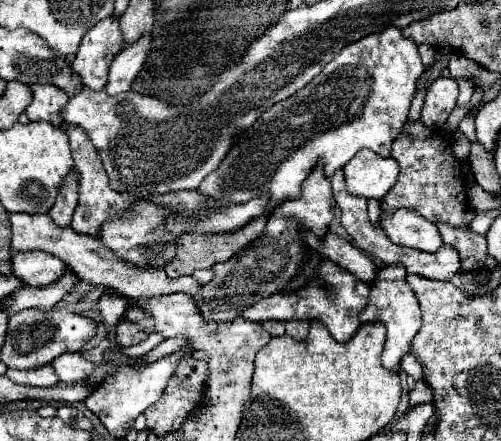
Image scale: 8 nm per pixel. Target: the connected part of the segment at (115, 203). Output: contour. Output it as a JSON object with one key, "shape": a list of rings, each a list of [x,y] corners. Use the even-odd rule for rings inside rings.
{"shape":[[[66,125],[66,133],[70,137],[70,147],[72,147],[72,157],[74,157],[74,167],[80,173],[80,197],[78,197],[78,207],[74,211],[74,219],[72,219],[72,229],[78,233],[88,233],[88,235],[96,235],[98,227],[106,221],[106,217],[114,215],[116,211],[124,211],[128,205],[132,205],[134,201],[142,199],[142,197],[134,197],[128,193],[116,193],[114,189],[110,189],[108,185],[108,175],[102,167],[100,155],[96,151],[96,147],[92,145],[92,141],[88,139],[86,131],[78,125]]]}

